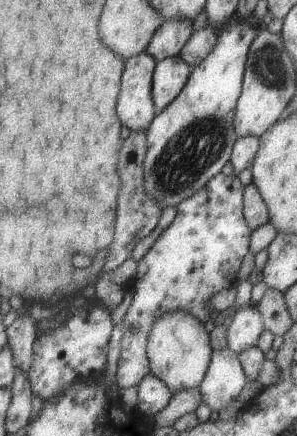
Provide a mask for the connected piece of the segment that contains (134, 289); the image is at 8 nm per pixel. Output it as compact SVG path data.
M218 172L204 184L204 187L176 206L176 214L172 222L162 230L146 253L136 262L136 273L123 286L124 293L132 293L132 300L123 315L123 331L115 372L116 387L137 387L142 377L150 372L147 339L151 327L163 316L163 312L169 312L171 309L184 310L196 317L202 325L210 319L211 310L216 310L208 307L208 301L221 289L235 286L240 261L249 250L250 232L243 218L243 185L237 174L227 176Z

